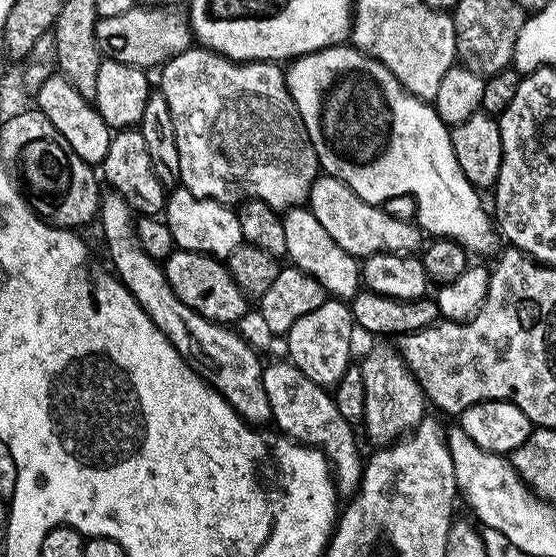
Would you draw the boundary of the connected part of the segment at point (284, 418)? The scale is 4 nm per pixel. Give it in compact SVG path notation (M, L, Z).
M288 360L268 363L265 366L263 388L267 388L267 400L271 400L272 421L277 422L276 429L286 438L291 438L303 446L315 446L324 450L325 457L329 459L329 465L333 471L333 480L338 495L352 496L356 494L358 486L361 485L363 458L357 455L357 438L353 435L354 427L347 420L343 420L339 408L335 408L332 393L326 387L315 384L315 380L303 376L303 372L299 372L299 368Z

